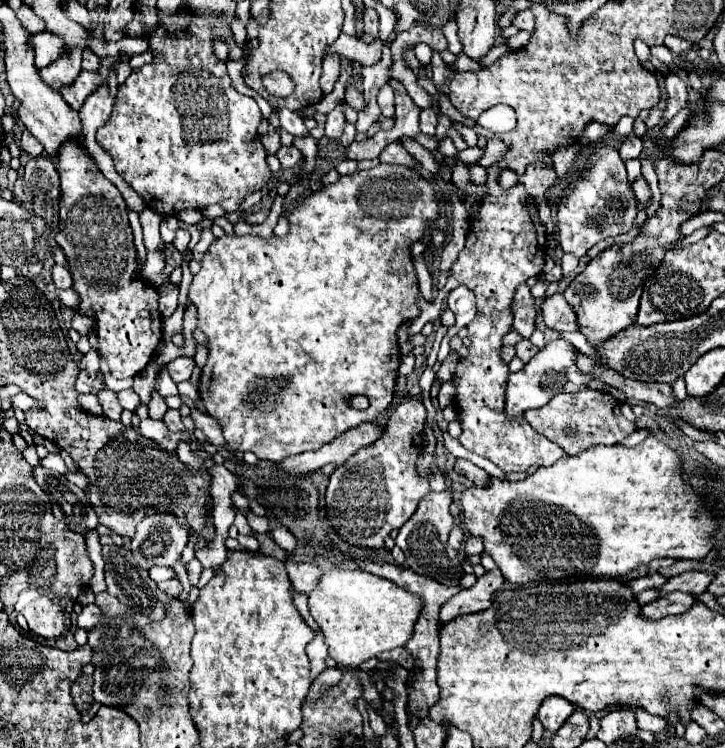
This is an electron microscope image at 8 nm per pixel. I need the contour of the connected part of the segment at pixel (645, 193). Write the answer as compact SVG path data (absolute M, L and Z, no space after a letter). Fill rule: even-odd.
M638 176L638 178L632 182L632 190L634 190L634 196L638 198L640 204L644 204L644 206L650 204L652 192L650 192L650 186L648 186L648 182L646 182L644 176Z

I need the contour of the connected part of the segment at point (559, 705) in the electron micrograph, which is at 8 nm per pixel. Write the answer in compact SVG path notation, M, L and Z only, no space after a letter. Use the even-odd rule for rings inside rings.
M546 698L546 702L542 702L542 706L540 706L540 712L538 712L540 716L536 716L536 718L540 718L540 722L546 730L556 732L574 710L576 708L570 706L570 702L566 702L564 698Z

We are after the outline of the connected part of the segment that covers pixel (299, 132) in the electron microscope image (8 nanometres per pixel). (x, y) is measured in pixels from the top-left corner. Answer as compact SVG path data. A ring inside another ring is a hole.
M276 110L278 116L280 116L280 126L290 132L292 136L308 136L308 128L304 126L304 120L296 114L296 112L290 112L290 110Z

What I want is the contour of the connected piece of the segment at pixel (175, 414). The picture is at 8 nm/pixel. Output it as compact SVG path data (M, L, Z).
M168 410L166 416L164 416L164 422L170 428L170 432L186 432L186 426L182 424L182 418L180 418L178 410Z

